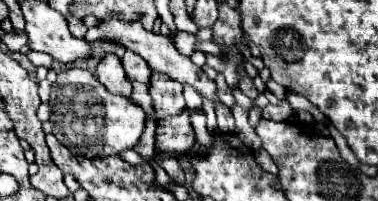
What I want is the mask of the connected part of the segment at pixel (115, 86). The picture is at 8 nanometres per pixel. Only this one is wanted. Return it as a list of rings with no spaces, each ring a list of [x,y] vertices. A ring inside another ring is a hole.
[[[108,54],[104,60],[100,60],[98,64],[98,80],[106,86],[106,90],[110,94],[120,94],[124,98],[132,96],[132,86],[130,80],[122,68],[122,62],[118,56]]]

